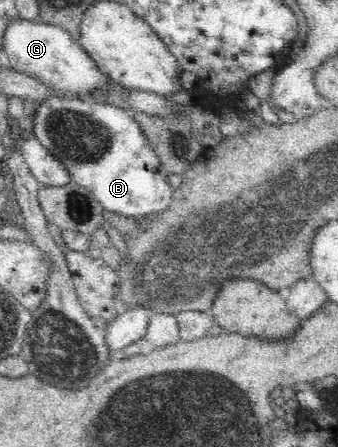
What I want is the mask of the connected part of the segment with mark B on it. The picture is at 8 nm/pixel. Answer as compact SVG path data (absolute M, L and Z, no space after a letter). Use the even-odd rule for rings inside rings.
M51 96L39 105L32 115L28 131L42 142L42 145L58 159L70 174L70 181L86 187L110 213L126 217L150 216L170 207L173 187L168 173L163 169L140 124L132 113L114 105L90 104L77 98Z

